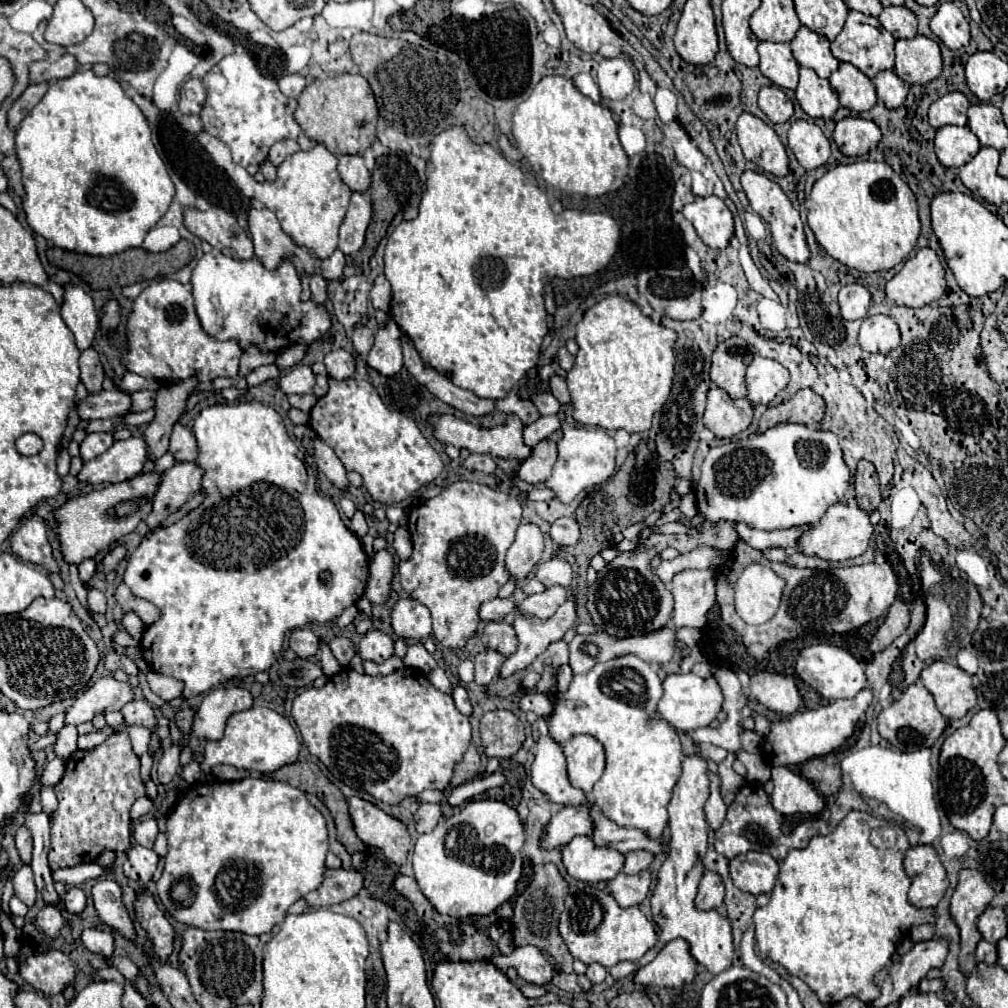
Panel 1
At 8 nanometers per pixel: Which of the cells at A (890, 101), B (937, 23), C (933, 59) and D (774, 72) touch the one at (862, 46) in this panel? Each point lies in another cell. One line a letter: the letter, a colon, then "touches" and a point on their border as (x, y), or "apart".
A: touches (881, 70)
B: apart
C: touches (895, 53)
D: apart

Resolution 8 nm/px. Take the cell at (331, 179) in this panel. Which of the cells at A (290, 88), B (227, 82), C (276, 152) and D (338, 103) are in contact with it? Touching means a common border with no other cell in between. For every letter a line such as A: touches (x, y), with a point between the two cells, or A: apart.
A: apart
B: touches (225, 145)
C: touches (288, 157)
D: touches (327, 148)

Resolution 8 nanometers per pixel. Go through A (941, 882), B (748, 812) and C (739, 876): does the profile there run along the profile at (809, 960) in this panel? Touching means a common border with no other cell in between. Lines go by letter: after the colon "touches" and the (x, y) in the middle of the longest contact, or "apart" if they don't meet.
A: touches (909, 885)
B: touches (805, 846)
C: touches (777, 879)

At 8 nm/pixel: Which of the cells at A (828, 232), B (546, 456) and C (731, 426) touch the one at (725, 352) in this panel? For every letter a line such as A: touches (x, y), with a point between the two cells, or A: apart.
A: apart
B: apart
C: touches (728, 393)

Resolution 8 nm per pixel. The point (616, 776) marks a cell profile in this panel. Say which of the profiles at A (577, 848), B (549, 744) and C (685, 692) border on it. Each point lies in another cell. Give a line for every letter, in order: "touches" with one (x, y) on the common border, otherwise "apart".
A: apart
B: touches (553, 738)
C: touches (660, 717)

